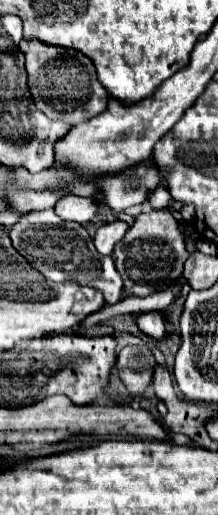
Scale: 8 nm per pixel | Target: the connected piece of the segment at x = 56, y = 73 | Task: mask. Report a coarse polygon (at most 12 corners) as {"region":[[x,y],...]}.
{"region":[[21,40],[35,108],[77,126],[107,110],[87,56]]}

